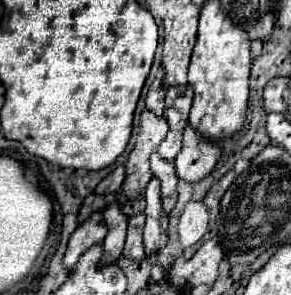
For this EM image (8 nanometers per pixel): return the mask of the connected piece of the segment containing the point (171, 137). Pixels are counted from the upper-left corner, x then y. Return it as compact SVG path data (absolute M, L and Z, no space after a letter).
M176 126L174 128L170 128L170 132L168 132L168 136L164 138L164 142L160 142L160 146L158 146L158 154L166 160L174 160L176 158L176 154L180 152L180 146L182 146L182 130L178 130Z

